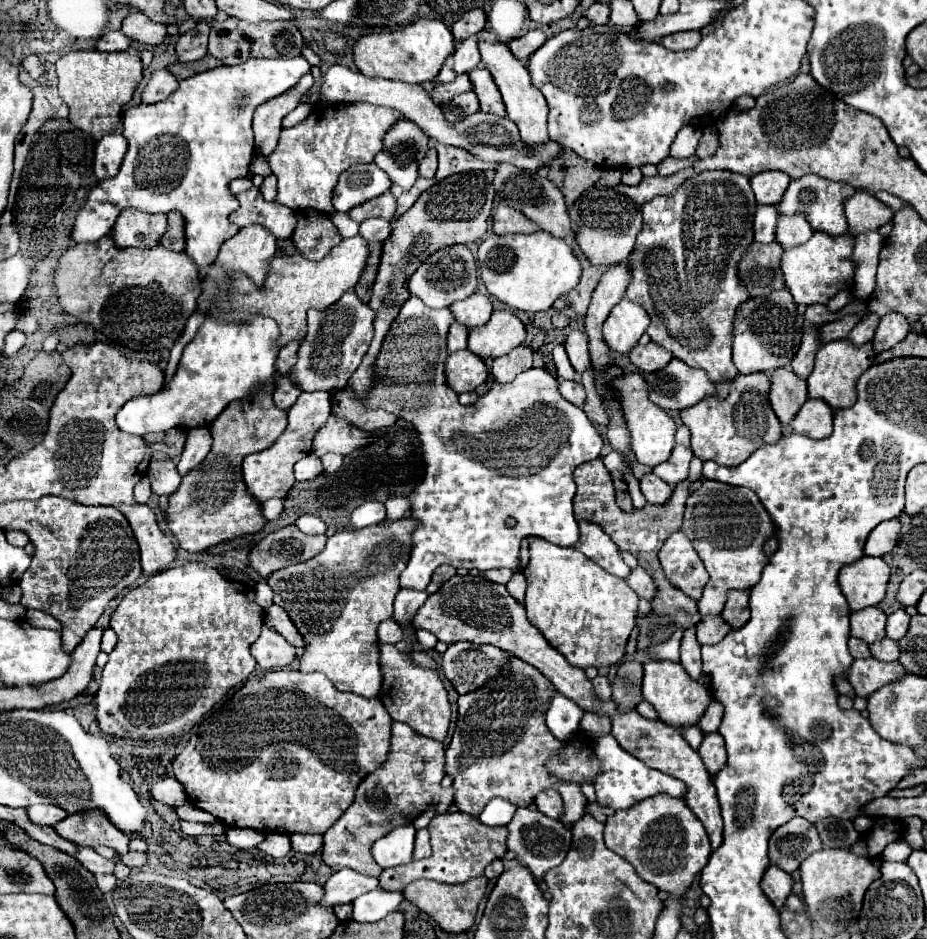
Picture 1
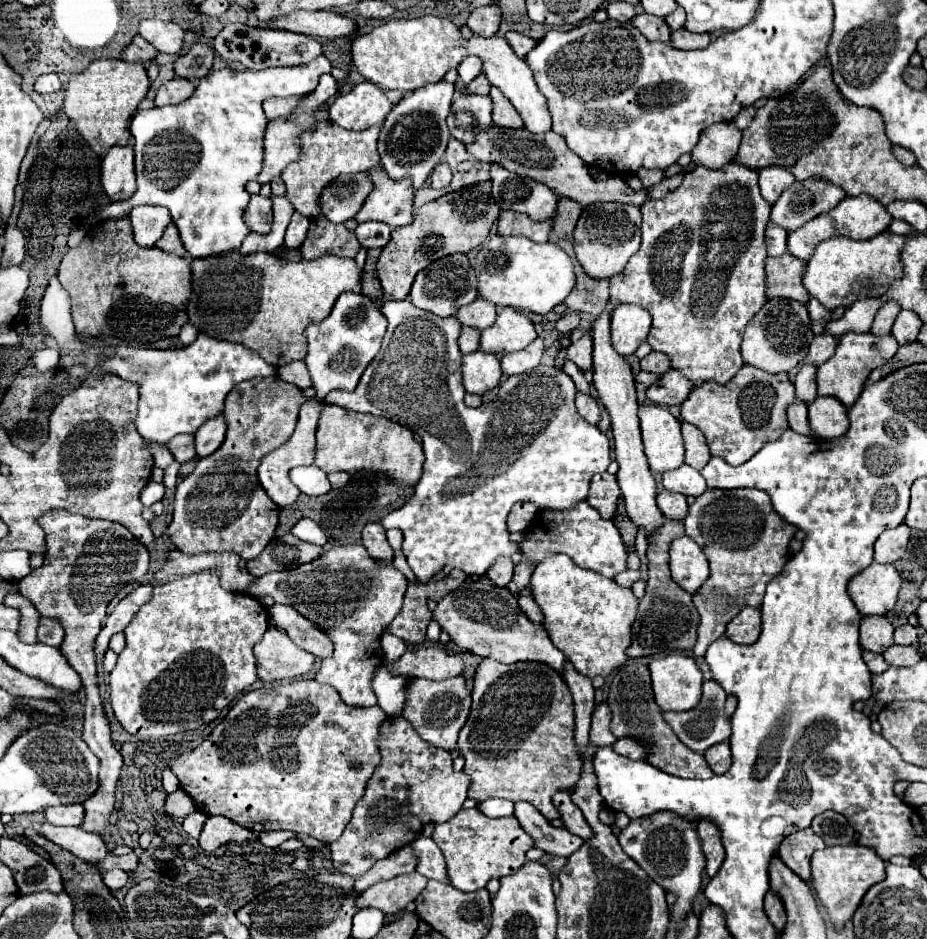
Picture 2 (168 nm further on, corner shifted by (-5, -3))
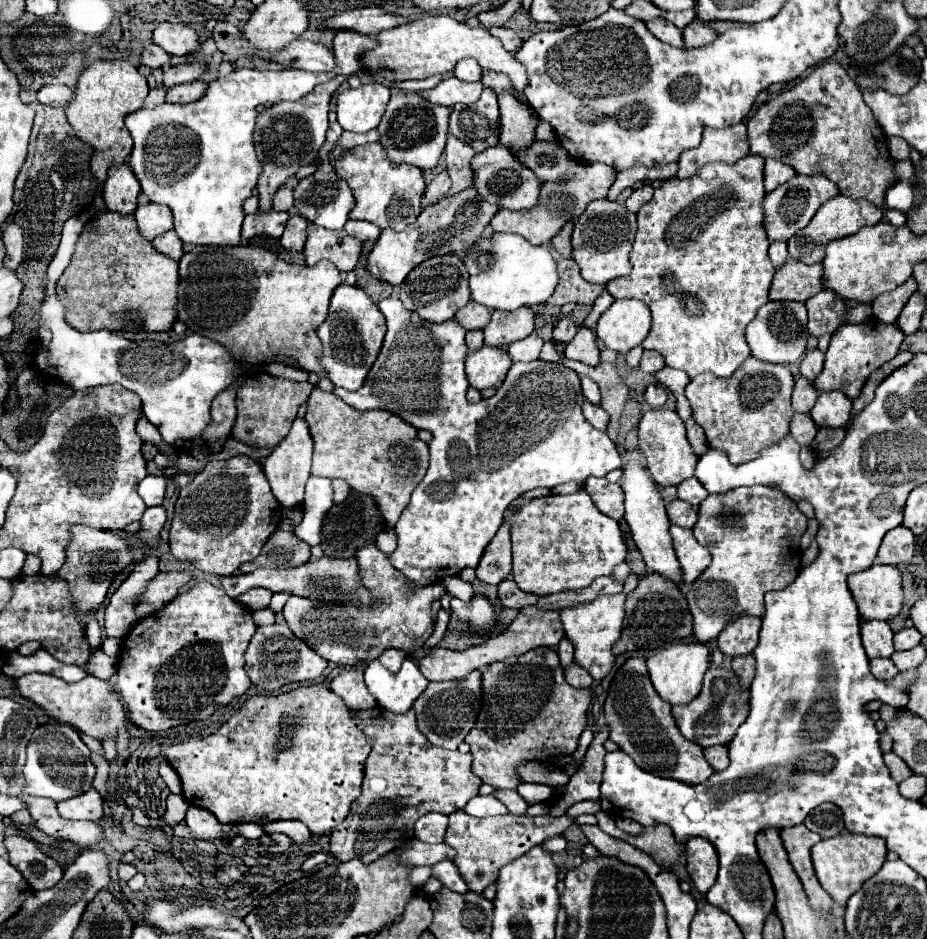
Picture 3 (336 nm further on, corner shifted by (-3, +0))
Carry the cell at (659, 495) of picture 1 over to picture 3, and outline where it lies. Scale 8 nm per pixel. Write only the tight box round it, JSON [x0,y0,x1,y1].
[667,500,697,528]

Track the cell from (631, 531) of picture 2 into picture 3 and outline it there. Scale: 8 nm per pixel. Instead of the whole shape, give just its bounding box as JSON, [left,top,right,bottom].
[619,520,649,580]

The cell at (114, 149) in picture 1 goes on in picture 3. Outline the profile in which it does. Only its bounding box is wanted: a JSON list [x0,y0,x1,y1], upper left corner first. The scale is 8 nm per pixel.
[103,164,141,216]

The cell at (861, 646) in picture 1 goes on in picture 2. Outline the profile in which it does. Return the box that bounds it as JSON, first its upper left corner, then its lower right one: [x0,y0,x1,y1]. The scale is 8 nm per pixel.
[863,649,889,673]

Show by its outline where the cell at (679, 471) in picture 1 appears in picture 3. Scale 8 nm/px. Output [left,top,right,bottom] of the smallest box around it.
[677,478,709,506]

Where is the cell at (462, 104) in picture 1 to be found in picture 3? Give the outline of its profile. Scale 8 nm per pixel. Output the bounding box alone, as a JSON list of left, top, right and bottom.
[449,88,499,152]

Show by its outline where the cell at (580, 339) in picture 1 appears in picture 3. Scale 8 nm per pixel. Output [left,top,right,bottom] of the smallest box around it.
[565,328,599,366]

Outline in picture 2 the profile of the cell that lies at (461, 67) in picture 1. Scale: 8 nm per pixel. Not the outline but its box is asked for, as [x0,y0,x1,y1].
[457,57,483,83]

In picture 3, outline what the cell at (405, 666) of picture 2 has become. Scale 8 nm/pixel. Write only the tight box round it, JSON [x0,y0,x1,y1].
[419,606,565,681]

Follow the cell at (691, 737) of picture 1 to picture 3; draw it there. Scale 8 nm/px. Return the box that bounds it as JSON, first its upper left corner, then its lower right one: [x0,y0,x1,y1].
[673,668,749,748]

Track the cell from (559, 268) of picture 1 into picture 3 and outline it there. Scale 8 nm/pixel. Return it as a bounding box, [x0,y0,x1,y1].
[467,234,559,310]

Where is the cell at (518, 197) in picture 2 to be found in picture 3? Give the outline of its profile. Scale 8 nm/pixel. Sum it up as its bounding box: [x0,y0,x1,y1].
[471,146,541,210]

